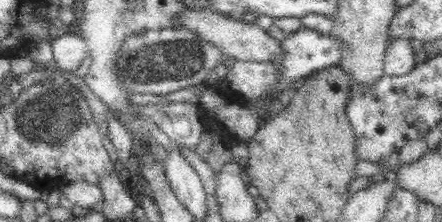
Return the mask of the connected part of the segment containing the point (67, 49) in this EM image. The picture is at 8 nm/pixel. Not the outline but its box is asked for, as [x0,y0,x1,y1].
[51,33,87,71]

